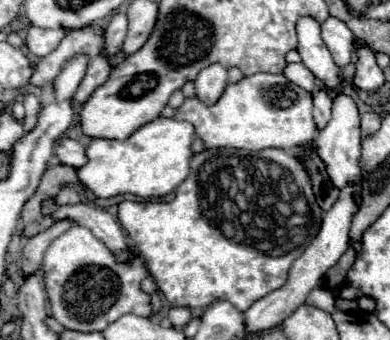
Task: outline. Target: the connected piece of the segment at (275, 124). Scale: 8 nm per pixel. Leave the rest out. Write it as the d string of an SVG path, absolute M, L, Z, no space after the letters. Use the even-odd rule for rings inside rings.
M253 74L245 76L235 84L227 84L225 92L213 106L201 104L197 96L185 98L185 102L175 110L175 120L185 120L195 126L195 136L203 140L205 148L243 148L243 150L263 150L263 148L293 148L309 144L315 138L311 92L289 82L283 74ZM281 86L287 94L291 92L293 104L289 108L277 108L263 96L263 88Z

